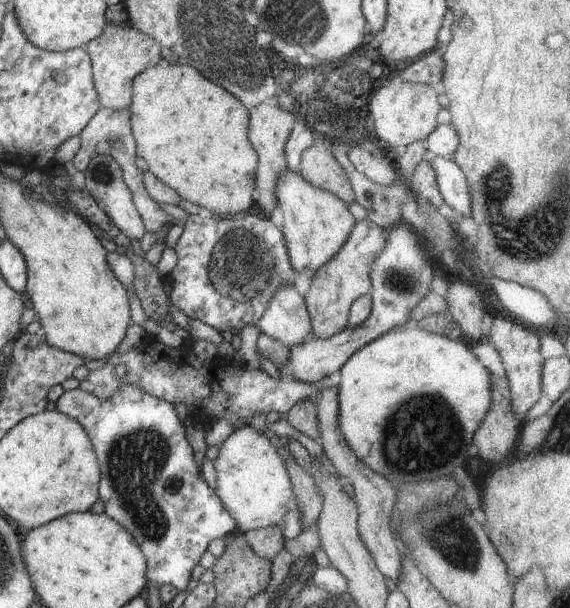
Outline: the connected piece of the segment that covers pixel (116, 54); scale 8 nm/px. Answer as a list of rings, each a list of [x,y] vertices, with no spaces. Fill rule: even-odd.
[[[106,24],[103,33],[82,46],[90,55],[93,70],[93,86],[98,92],[101,108],[112,110],[124,110],[131,105],[134,90],[134,78],[148,70],[150,66],[156,66],[165,59],[161,54],[161,46],[152,36],[131,26],[118,26]]]

